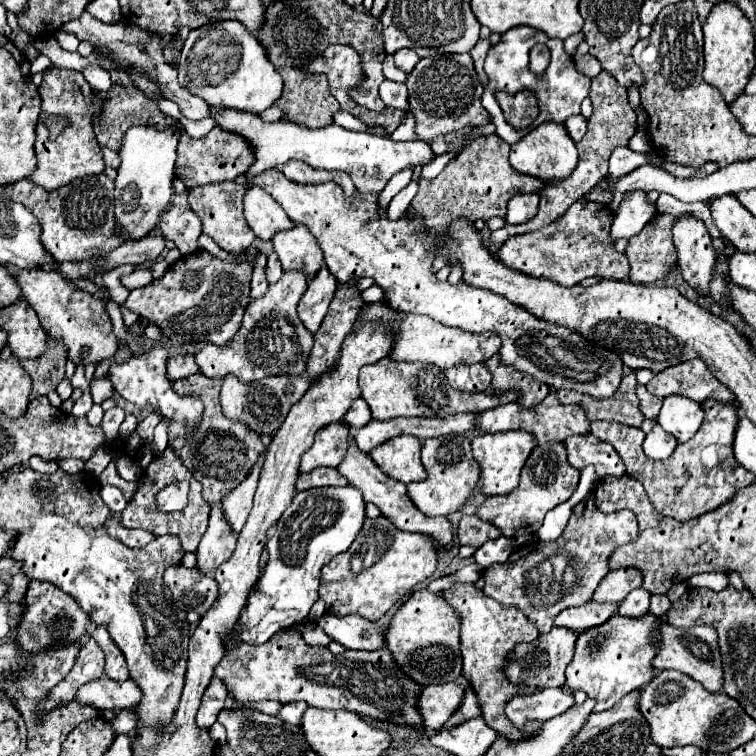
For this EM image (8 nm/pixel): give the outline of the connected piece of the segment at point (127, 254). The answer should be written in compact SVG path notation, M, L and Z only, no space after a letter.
M147 236L145 240L137 242L125 242L119 248L103 254L105 258L105 268L115 268L121 264L143 264L149 260L155 260L163 254L165 250L165 238L163 236Z

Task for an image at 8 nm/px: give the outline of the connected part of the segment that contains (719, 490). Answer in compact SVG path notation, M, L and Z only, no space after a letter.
M705 400L701 406L705 410L707 436L703 438L695 436L687 444L679 444L665 462L651 460L643 454L641 446L645 434L641 432L641 428L627 428L625 424L615 424L615 422L591 424L591 434L595 434L603 442L609 442L617 450L617 454L621 456L627 468L627 474L633 476L635 480L641 480L655 508L659 508L659 512L675 520L691 520L701 514L707 514L719 508L721 504L725 504L727 500L731 500L731 496L735 496L737 490L755 482L755 476L751 476L751 472L739 466L739 462L733 456L733 440L739 424L739 414L735 404Z

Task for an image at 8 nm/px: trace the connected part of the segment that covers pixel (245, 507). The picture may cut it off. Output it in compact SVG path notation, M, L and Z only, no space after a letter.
M265 452L259 454L257 462L253 464L253 468L249 470L247 478L237 486L233 488L225 498L223 498L223 510L225 510L225 516L231 524L231 528L239 534L249 512L251 512L251 506L253 506L253 494L255 494L255 488L257 488L257 480L259 480L259 474L263 470L263 462L265 462Z

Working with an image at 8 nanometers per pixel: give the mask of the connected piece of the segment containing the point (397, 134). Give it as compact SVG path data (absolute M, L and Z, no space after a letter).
M405 112L403 116L403 124L399 128L395 128L395 132L391 134L393 140L419 140L417 132L415 132L415 120L411 112Z

